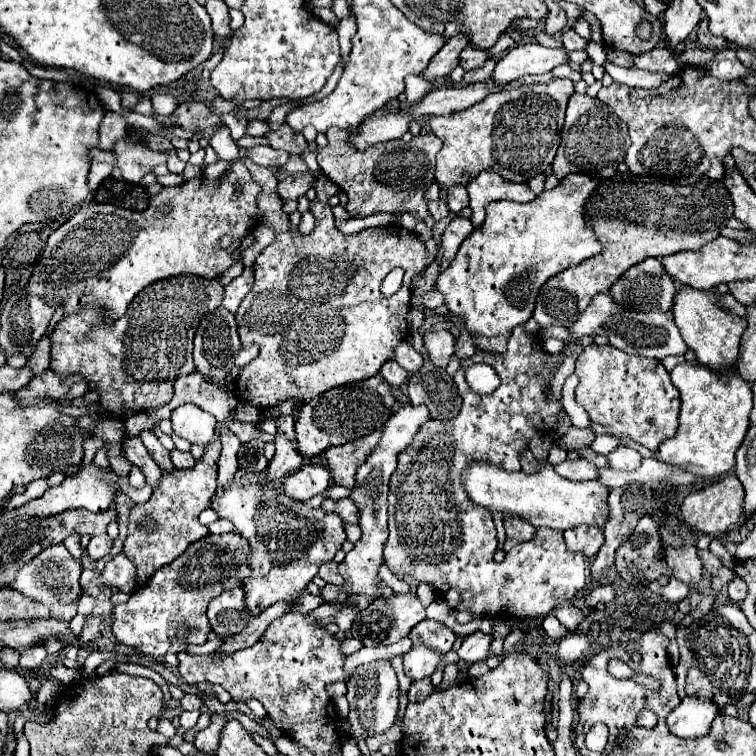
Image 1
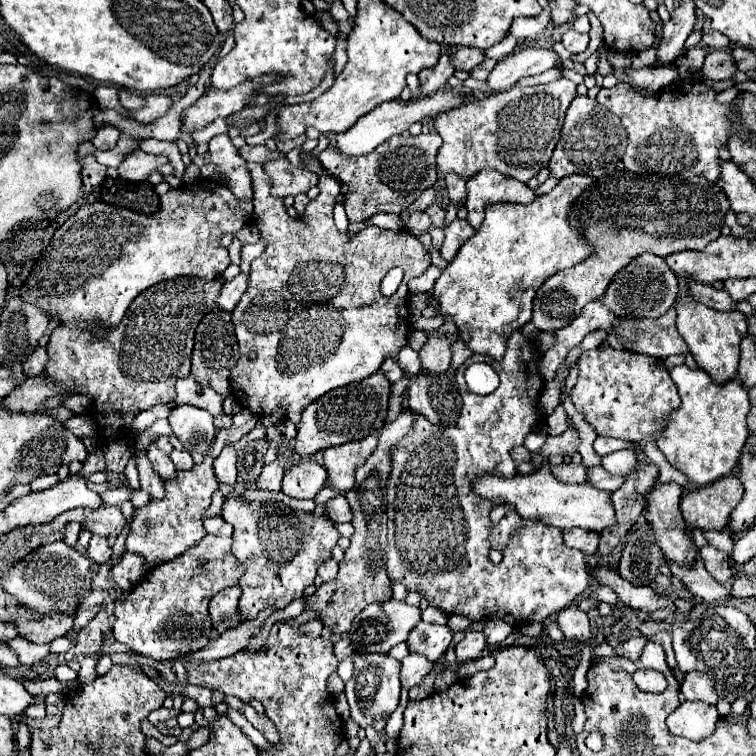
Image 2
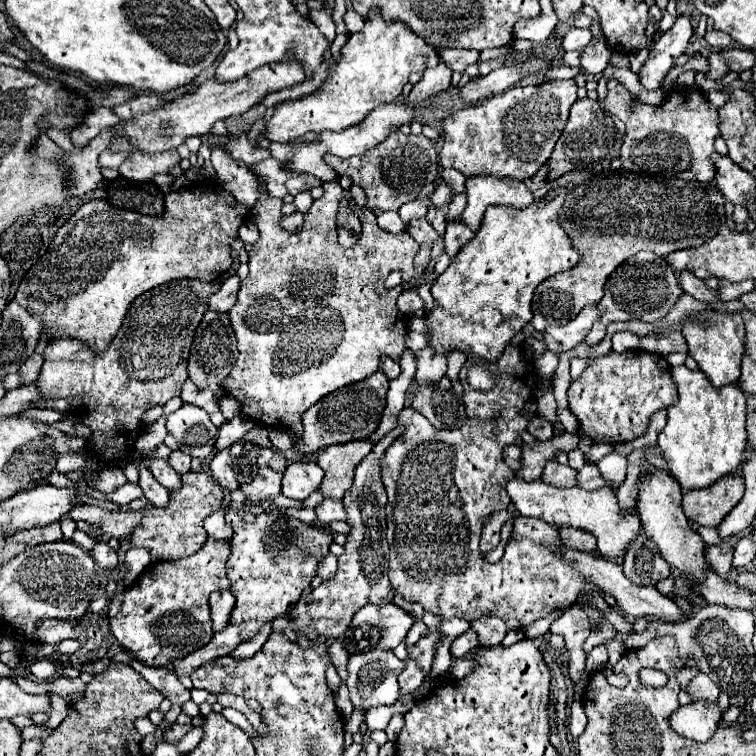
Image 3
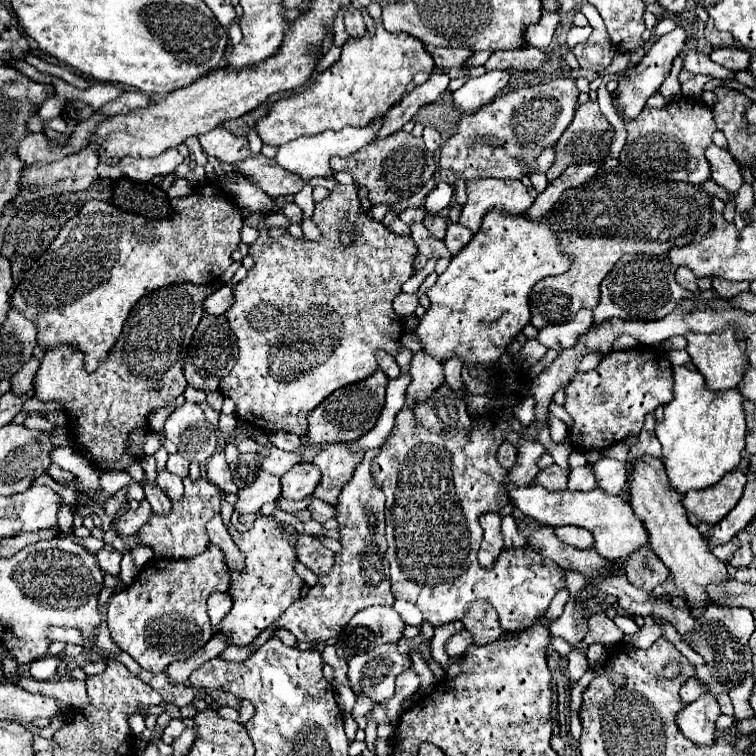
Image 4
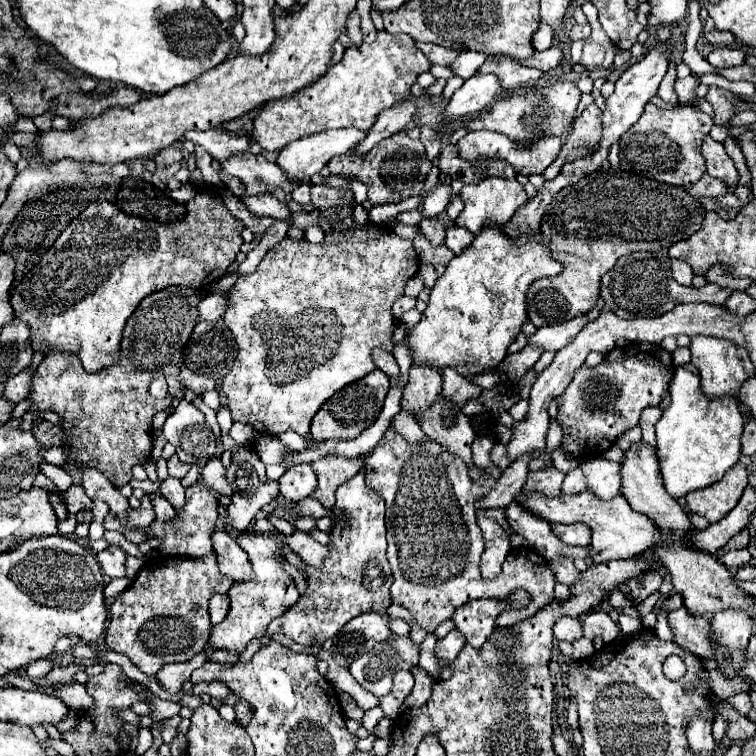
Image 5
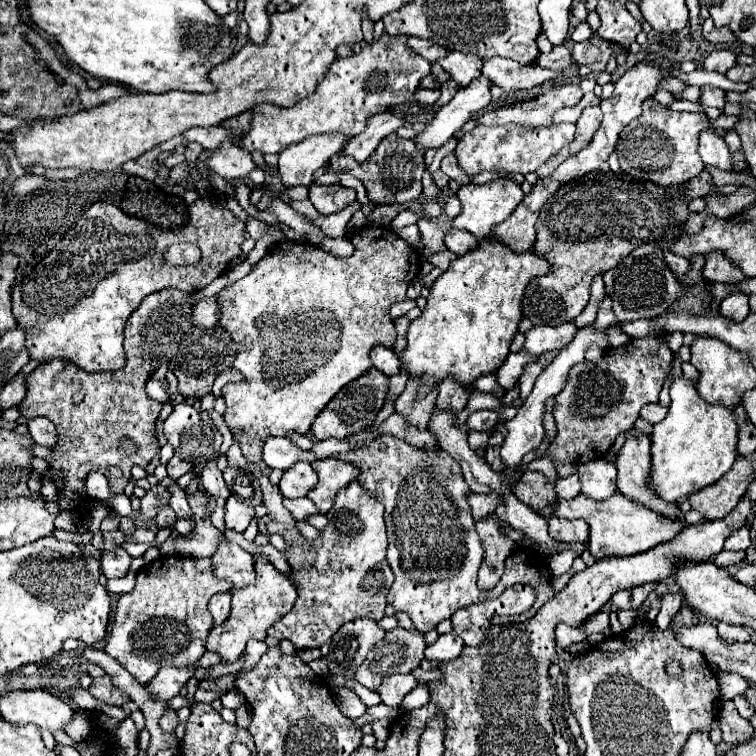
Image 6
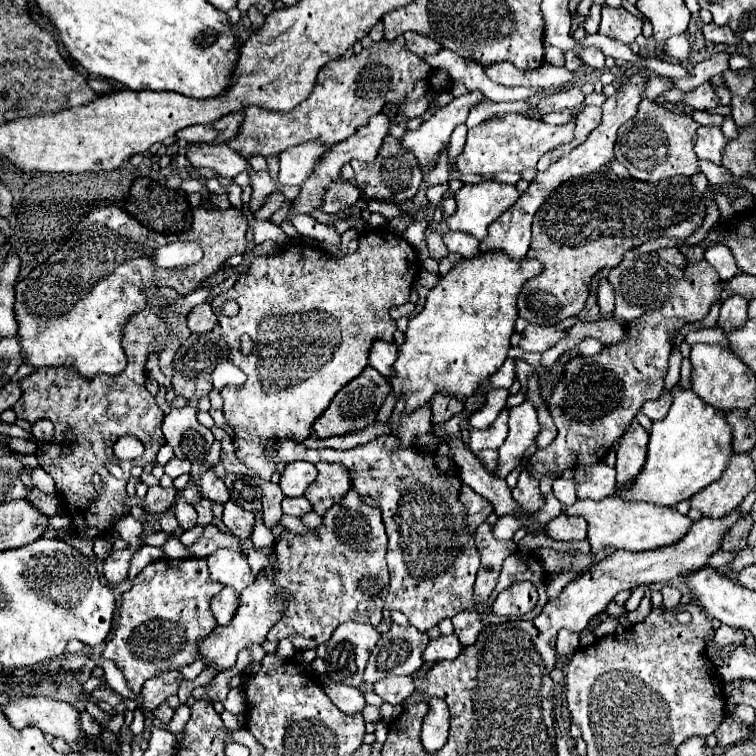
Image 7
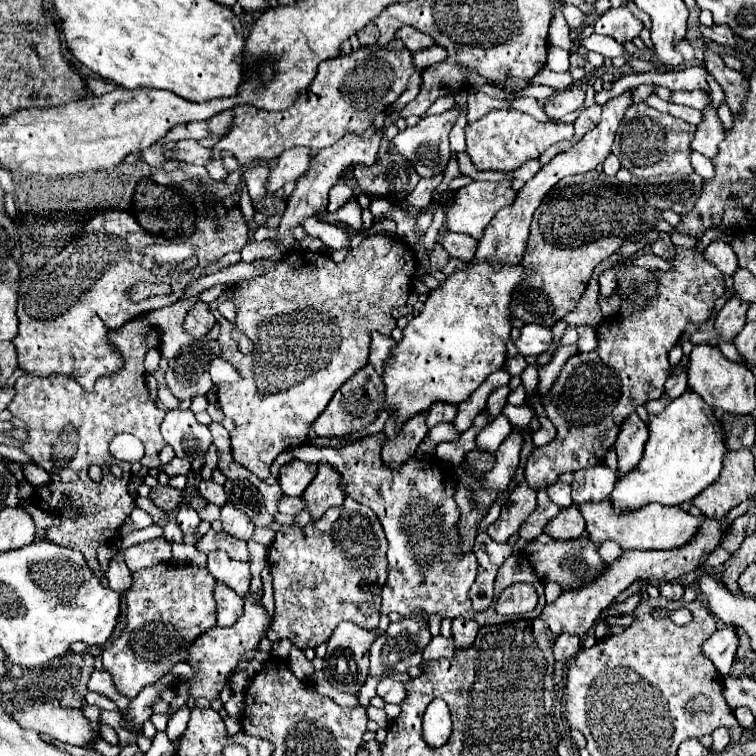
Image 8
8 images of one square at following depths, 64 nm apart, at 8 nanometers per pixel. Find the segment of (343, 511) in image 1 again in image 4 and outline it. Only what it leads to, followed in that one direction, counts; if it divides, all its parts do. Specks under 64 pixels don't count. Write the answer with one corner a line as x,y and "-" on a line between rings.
312,498
312,502
308,504
308,510
310,510
310,514
316,522
324,522
324,520
336,516
336,508
322,502
322,500
318,500
318,498

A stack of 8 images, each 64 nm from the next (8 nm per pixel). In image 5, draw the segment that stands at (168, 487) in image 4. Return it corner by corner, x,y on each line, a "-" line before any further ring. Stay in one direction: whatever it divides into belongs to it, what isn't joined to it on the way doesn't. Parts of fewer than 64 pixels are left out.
176,478
162,480
160,492
164,492
166,500
174,506
174,510
180,510
184,506
184,488
182,488
180,480
176,480

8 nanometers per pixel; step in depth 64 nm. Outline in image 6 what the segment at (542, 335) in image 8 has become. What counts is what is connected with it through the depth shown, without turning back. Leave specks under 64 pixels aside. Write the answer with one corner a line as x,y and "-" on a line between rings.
564,322
560,326
532,326
524,336
524,350
528,354
544,354
556,348
562,348
574,340
576,326
572,322

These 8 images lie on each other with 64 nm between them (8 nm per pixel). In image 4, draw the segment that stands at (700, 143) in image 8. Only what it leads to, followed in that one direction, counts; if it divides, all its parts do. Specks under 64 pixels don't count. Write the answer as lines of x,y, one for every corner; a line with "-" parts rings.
710,144
706,148
706,160
710,162
710,178
714,178
722,188
726,188
728,194
734,194
744,184
740,166
726,148

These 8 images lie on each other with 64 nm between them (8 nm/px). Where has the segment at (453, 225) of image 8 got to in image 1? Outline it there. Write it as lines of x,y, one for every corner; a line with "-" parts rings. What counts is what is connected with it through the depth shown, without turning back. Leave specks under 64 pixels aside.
492,170
480,172
476,178
468,182
466,188
470,196
470,208
472,208
470,222
474,226
480,226
484,222
484,208
490,202
498,202
498,200
532,202
536,198
536,194
530,190
528,184
508,182
502,176
496,176
496,172

